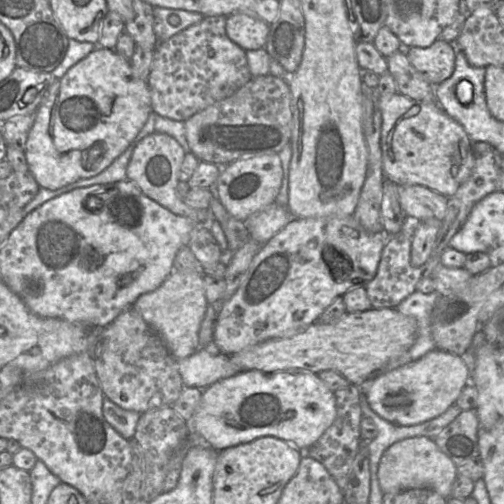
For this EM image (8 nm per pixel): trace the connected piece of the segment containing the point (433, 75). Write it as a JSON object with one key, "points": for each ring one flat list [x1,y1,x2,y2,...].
{"points":[[438,38,429,47,404,49,410,64,433,86,445,81,454,71,455,43]]}

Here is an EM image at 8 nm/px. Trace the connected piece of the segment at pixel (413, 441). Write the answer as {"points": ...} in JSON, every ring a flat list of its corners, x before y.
{"points":[[418,436,392,444,382,455,378,467,378,482,383,494,406,489,432,489,447,500,458,477,457,466,436,445,435,440]]}

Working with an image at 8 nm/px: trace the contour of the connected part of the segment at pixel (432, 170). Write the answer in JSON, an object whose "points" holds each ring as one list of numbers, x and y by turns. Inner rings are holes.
{"points":[[398,92,379,96,378,104,382,115,380,146,385,178,399,187,422,185,447,198,453,196,475,164,473,142,460,123,446,114,437,102,415,101]]}

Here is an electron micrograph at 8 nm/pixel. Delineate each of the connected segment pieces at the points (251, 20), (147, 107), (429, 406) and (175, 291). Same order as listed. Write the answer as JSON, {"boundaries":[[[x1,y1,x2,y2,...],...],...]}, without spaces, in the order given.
{"boundaries":[[[237,12,226,19,227,36,245,51,265,48,269,30,257,15]],[[96,47,48,89,37,107,24,148,30,173,41,188,56,190,105,170,133,142,152,112,148,82,134,76,131,63,114,49]],[[434,349,413,362,370,379,365,395,370,408,382,419,400,426,412,426,443,414,455,404,470,381,468,360]],[[173,271,160,287,142,294,132,306,160,336,175,359,187,358,200,349,199,330,208,307,203,277,200,271]]]}

